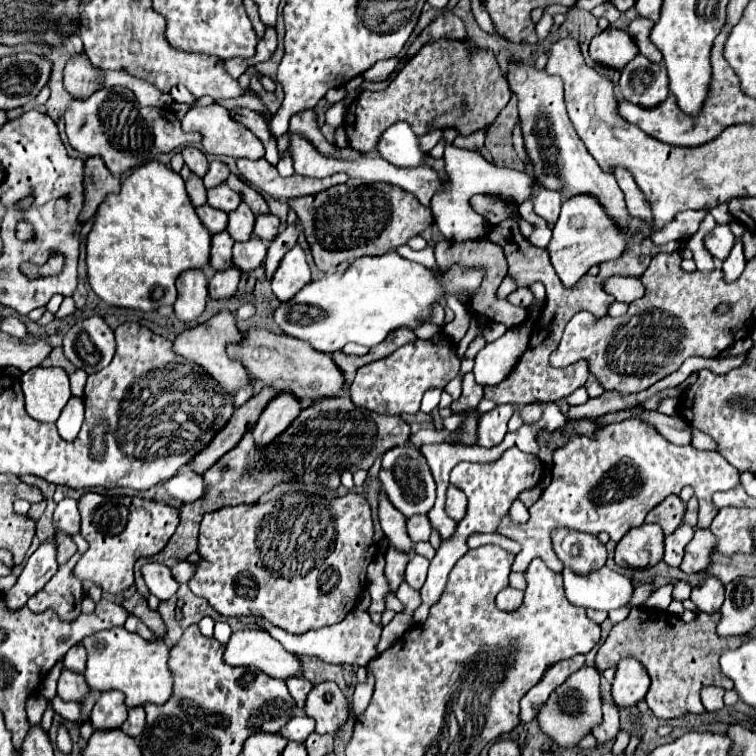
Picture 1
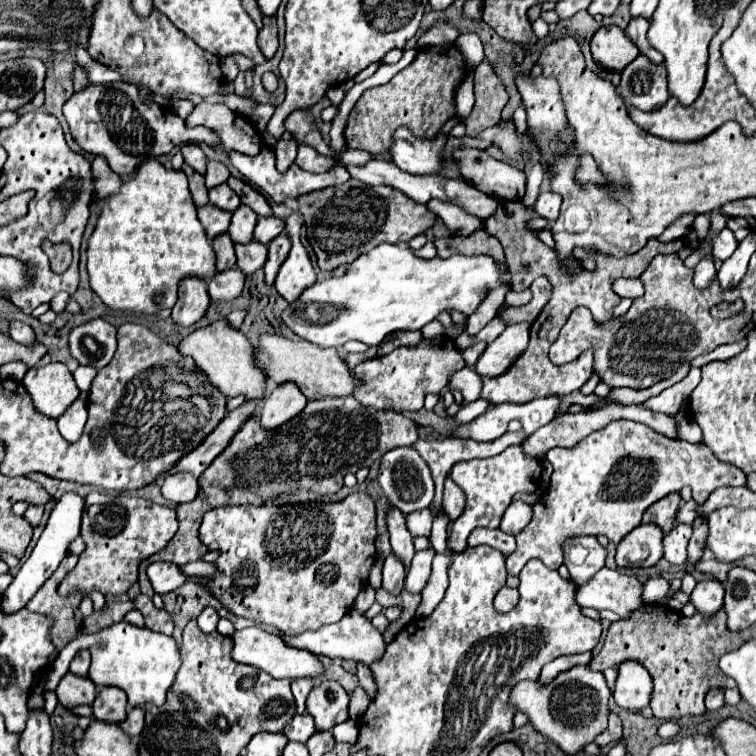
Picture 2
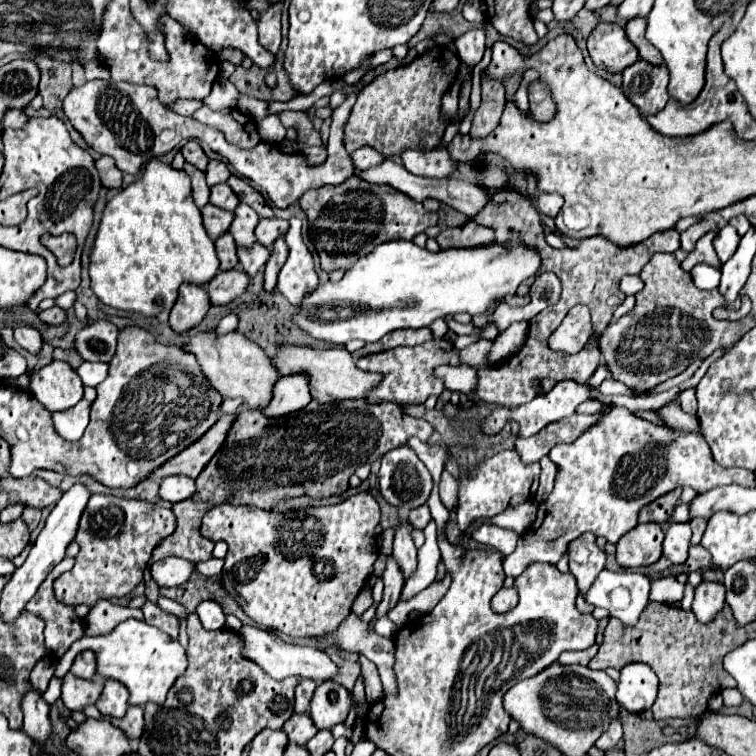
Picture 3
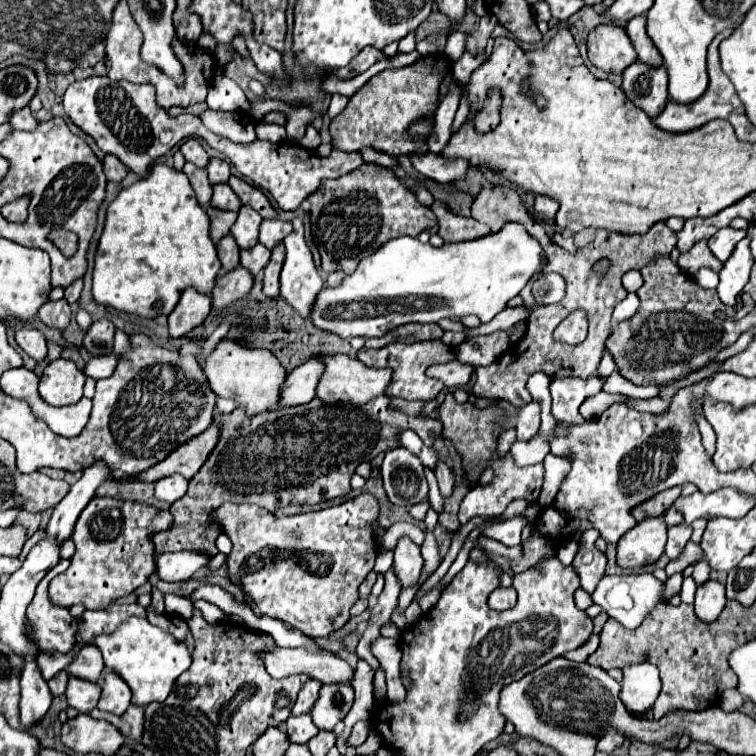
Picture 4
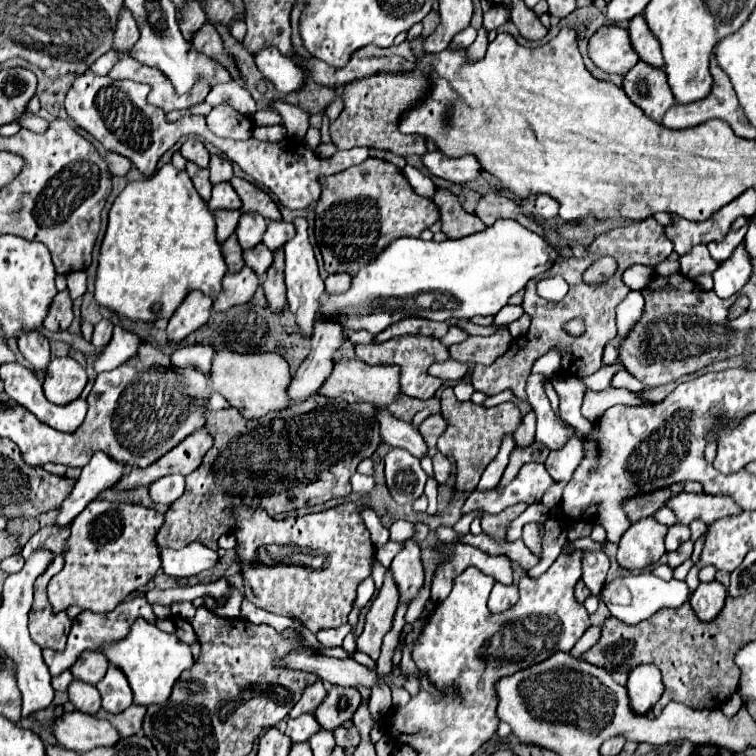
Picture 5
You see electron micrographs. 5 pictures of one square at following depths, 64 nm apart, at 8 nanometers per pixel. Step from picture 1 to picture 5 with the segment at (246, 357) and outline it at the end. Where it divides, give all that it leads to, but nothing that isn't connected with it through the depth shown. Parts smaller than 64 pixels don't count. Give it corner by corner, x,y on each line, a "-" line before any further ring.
340,358
330,378
322,384
320,394
330,396
330,398
344,398
346,402
370,402
380,408
386,408
400,400
400,394
402,394
400,392
400,368
392,364
390,366
388,364
368,366
358,358

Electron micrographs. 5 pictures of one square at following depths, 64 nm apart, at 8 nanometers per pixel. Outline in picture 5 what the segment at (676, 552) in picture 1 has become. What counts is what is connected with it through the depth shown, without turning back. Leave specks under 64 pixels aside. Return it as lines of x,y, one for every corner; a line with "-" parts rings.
674,524
668,528
666,534
666,550
676,550
682,542
686,542
690,538
690,530
684,524

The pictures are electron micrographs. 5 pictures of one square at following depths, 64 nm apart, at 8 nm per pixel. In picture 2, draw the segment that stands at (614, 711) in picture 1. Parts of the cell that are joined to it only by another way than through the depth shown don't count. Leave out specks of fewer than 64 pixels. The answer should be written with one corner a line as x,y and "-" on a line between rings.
610,714
608,718
608,728
596,738
596,744
600,748
608,746
608,744
616,744
618,740
622,738
622,724
620,724
620,718
616,714

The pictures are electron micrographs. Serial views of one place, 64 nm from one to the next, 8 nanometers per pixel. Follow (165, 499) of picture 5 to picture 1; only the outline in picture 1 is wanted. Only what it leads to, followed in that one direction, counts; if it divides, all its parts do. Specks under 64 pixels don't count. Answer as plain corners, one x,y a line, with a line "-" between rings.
188,470
188,472
178,472
172,478
168,478
166,482
162,482
162,486
166,488
166,492
174,498
180,500
182,504
186,502
194,502
204,494
204,482
202,476
198,476
196,472

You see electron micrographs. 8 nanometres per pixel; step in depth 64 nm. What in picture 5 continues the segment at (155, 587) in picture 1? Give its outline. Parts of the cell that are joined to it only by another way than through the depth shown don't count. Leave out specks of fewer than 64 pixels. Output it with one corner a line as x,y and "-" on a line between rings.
192,542
180,550
162,548
160,558
162,570
174,578
200,574
204,570
210,570
218,562
218,554
200,542

